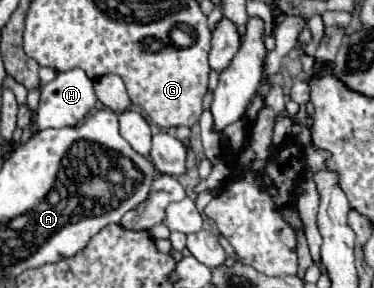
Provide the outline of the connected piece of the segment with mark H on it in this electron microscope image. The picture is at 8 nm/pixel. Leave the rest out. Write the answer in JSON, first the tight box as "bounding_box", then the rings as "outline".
{"bounding_box":[37,69,97,129],"outline":[[[71,69],[59,73],[51,83],[41,87],[41,103],[37,107],[37,129],[47,127],[71,127],[77,125],[97,103],[97,95],[93,91],[93,81],[87,77],[83,69]]]}

